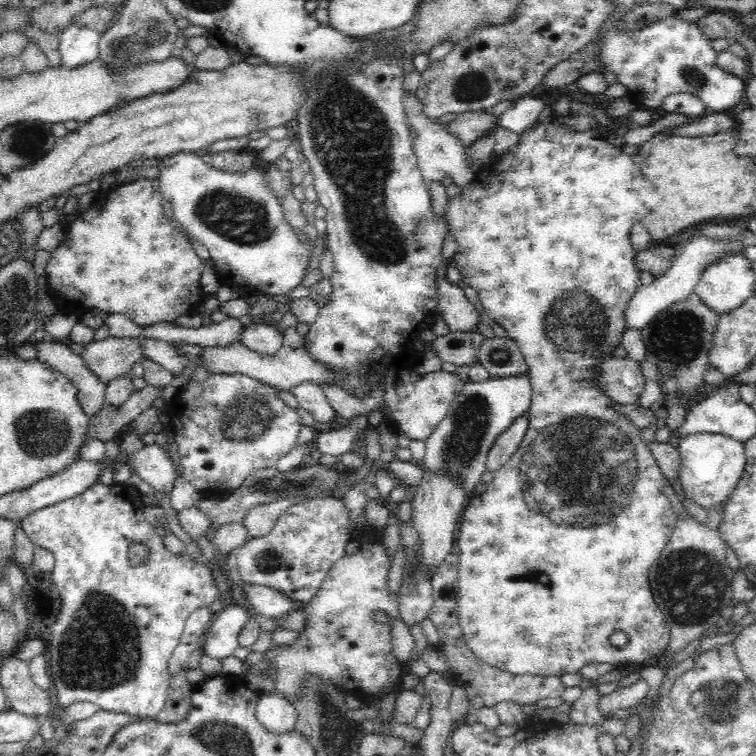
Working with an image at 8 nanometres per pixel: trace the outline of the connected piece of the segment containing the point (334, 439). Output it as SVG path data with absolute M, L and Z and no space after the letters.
M360 415L349 420L350 424L339 430L317 433L314 437L314 446L322 454L342 456L352 450L352 441L359 437L369 425L369 417Z

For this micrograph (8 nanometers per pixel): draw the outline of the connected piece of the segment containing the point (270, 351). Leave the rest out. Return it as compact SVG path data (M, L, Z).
M255 321L241 332L240 341L251 351L261 355L274 356L283 344L283 331L275 325Z

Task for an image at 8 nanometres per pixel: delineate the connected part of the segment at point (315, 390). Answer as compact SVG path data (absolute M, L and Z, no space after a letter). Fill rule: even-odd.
M303 382L290 388L290 391L296 397L299 406L312 414L316 422L324 424L324 422L334 421L336 411L328 402L322 386L313 382Z

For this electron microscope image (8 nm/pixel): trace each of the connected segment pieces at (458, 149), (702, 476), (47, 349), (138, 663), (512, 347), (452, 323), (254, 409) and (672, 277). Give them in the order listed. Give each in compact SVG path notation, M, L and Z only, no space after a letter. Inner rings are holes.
M416 92L403 94L403 107L405 110L407 123L415 130L416 136L413 144L413 154L417 159L418 169L421 170L422 177L426 184L433 182L451 181L457 186L466 186L472 180L475 174L467 166L466 147L460 145L460 141L447 132L447 124L432 121L431 118L424 117L423 106L415 97Z
M722 434L676 437L674 443L680 457L677 473L682 496L704 510L712 510L729 500L746 466L744 443Z
M53 339L48 342L38 342L36 344L36 360L43 362L55 372L61 372L71 382L71 385L76 390L76 398L84 414L89 417L94 416L106 404L105 384L100 382L99 378L85 365L81 355L76 355L72 352L69 345Z
M96 482L94 486L90 486L88 490L79 494L79 496L32 511L26 518L18 522L18 526L22 527L22 530L30 537L30 541L32 541L34 546L44 548L55 556L55 565L51 573L53 582L60 593L61 605L57 620L51 627L52 640L48 643L46 655L48 656L49 674L53 681L53 699L59 707L66 708L76 702L87 701L96 704L101 710L106 712L116 712L124 716L136 716L138 719L155 719L166 703L171 682L170 673L168 673L168 662L172 658L172 652L180 644L186 619L194 610L210 606L216 600L216 596L219 595L218 587L214 585L214 579L212 579L212 573L210 573L208 565L194 561L186 551L182 555L174 554L164 547L162 538L155 533L155 529L145 519L143 513L145 504L141 496L138 490L128 484L113 483L110 486L106 486ZM132 542L139 542L143 546L147 546L149 555L145 563L136 566L132 565L131 558L128 558L128 546Z
M508 337L486 338L477 349L479 363L488 370L491 379L527 374L528 365L519 346Z
M436 276L437 312L444 319L449 332L476 332L480 323L479 313L466 298L462 285L454 285L446 276Z
M218 373L211 374L209 378L201 381L188 380L184 386L180 388L180 391L176 394L174 399L170 402L168 408L168 415L170 420L169 428L174 434L176 443L178 443L178 453L180 457L180 470L183 470L182 477L186 479L194 488L197 488L206 495L214 494L224 497L229 491L236 490L254 470L260 470L272 468L276 466L276 462L286 456L298 441L300 430L302 429L302 422L300 422L299 414L297 409L288 407L282 399L280 399L280 390L258 381L258 379L240 373Z
M706 235L691 237L676 255L676 260L672 262L672 266L664 274L660 274L660 277L654 277L655 280L651 284L641 285L637 289L637 294L632 302L628 303L627 310L624 310L627 327L638 330L644 328L648 322L654 320L658 313L668 308L672 303L680 302L694 293L694 288L708 264L712 264L724 256L730 256L734 252L743 252L744 248L741 236L731 239L718 239L718 237L706 237Z

